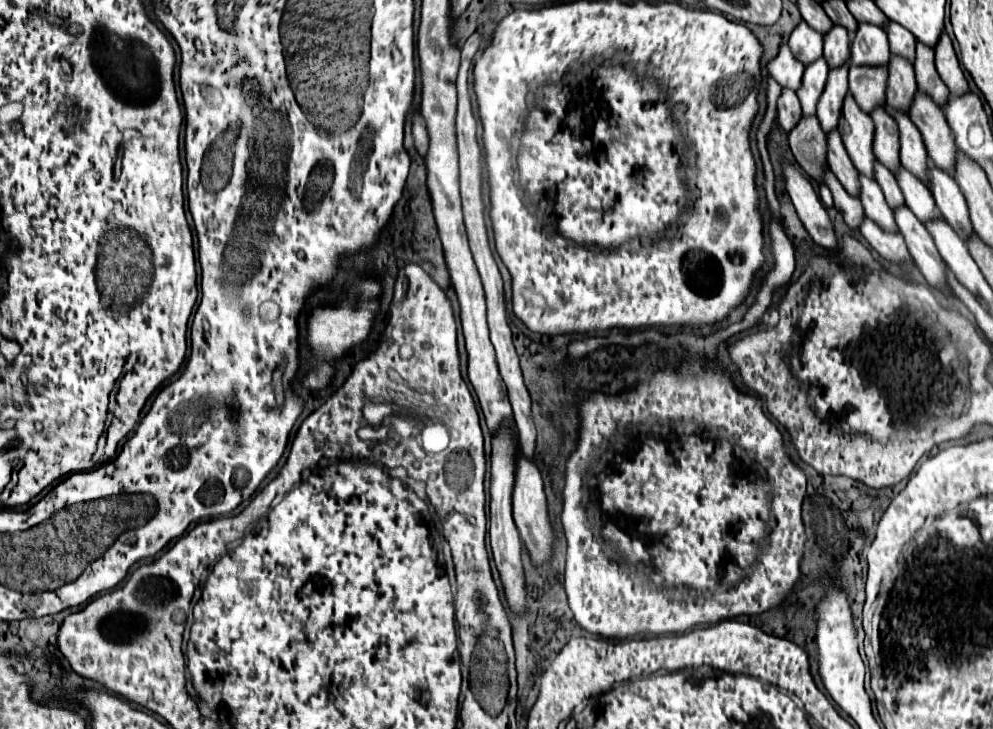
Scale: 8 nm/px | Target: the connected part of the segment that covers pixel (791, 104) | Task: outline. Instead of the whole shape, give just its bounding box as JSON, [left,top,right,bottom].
[779,90,801,134]

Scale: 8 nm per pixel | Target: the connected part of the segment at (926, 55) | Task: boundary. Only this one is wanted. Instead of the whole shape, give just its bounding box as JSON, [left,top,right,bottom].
[915,44,949,108]

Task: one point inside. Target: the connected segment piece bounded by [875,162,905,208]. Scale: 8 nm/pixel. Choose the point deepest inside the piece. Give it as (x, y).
(886, 180)

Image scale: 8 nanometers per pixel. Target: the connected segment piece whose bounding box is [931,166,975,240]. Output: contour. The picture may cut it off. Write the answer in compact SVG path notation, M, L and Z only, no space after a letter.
M931 166L931 194L937 202L937 208L941 216L947 220L947 224L963 238L969 240L973 236L973 224L969 218L969 208L965 196L961 196L961 190L957 182L943 170Z

